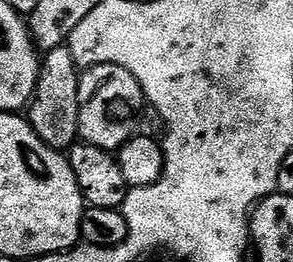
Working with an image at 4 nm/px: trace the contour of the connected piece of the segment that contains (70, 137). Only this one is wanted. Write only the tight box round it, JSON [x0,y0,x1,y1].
[27,46,82,153]

